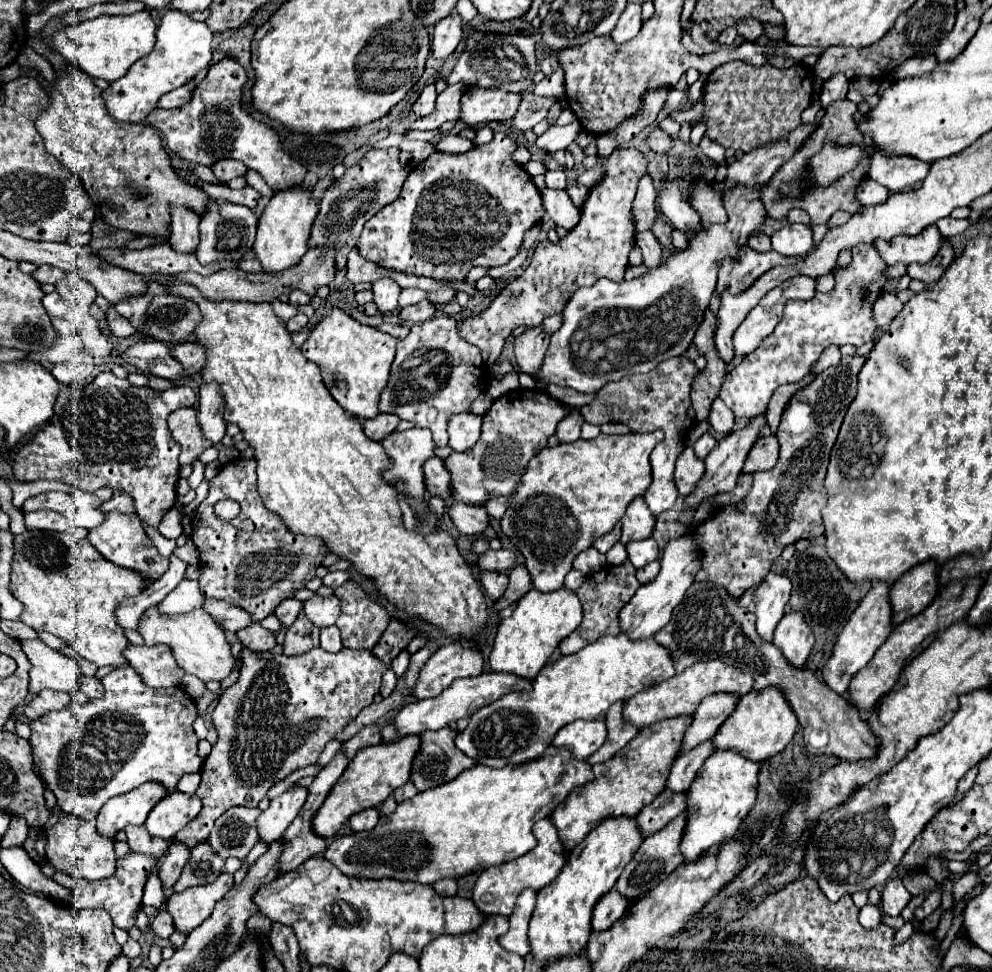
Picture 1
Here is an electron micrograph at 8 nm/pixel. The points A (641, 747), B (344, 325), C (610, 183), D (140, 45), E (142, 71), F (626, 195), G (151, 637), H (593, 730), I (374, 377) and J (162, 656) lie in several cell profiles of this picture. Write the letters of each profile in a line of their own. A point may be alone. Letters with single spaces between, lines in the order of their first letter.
A
B I
C F
D
E
G
H
J

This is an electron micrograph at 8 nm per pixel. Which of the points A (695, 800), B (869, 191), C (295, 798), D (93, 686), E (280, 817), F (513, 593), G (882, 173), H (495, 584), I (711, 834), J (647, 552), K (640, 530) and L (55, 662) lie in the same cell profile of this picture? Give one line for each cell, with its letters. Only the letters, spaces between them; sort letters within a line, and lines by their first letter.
A I
B
C E
D
F
G
H
J
K
L

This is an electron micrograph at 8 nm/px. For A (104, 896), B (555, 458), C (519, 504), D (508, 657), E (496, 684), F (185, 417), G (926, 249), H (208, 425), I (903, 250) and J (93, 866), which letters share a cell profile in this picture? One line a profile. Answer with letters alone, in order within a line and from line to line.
A
B C
D
E
F
G I
H
J

